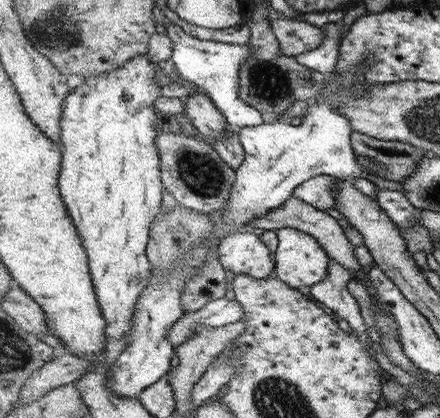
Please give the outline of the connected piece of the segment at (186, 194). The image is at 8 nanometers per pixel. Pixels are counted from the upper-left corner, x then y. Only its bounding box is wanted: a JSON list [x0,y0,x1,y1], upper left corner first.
[157,132,236,214]

